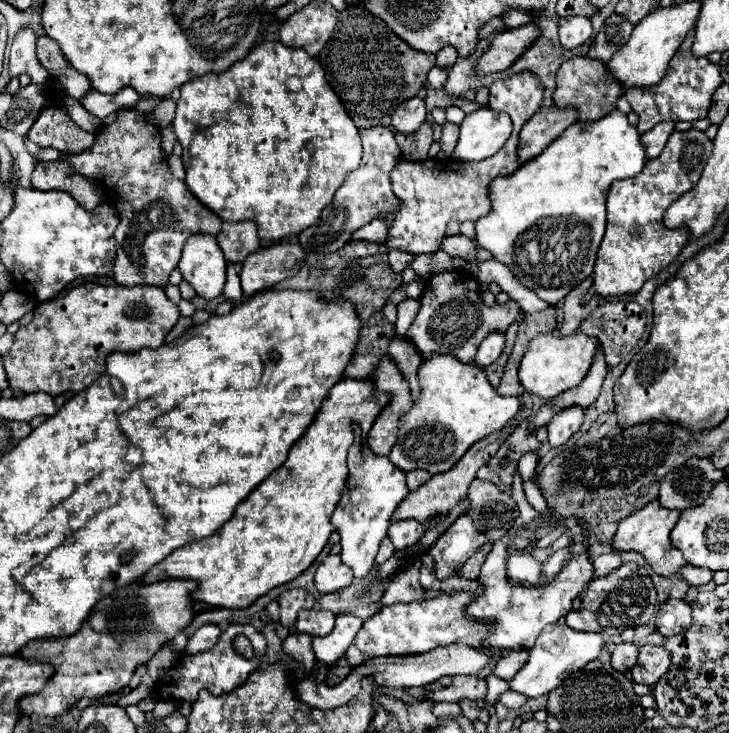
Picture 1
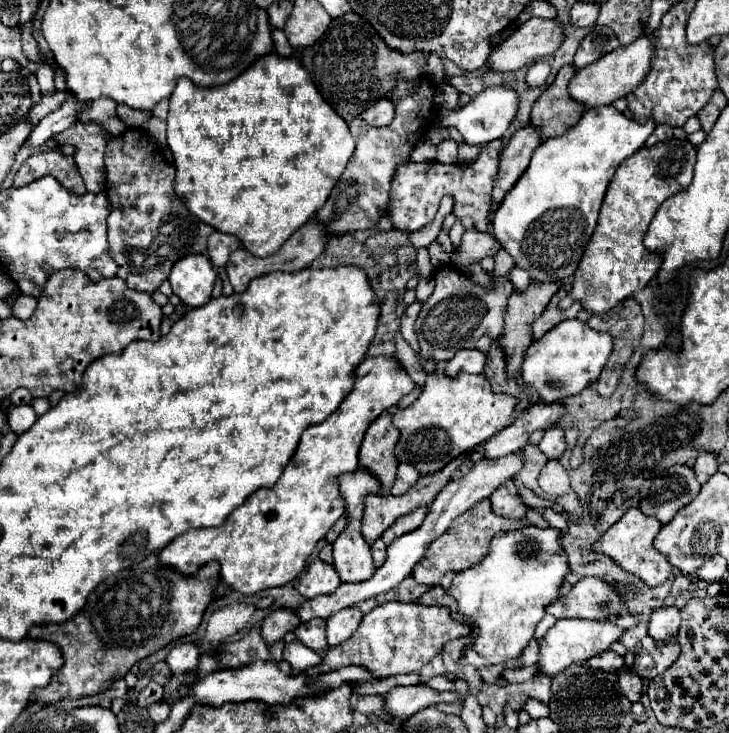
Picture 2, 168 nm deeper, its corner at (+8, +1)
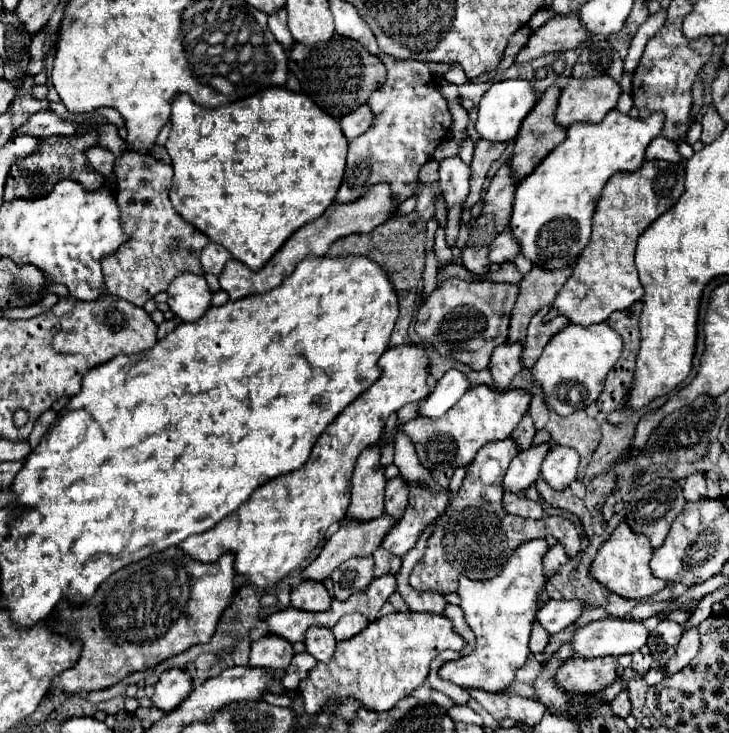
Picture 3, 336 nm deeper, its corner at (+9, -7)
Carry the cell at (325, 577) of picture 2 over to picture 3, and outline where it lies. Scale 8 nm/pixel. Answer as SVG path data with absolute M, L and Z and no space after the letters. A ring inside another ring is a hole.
M301 582L291 590L291 606L305 612L325 612L331 606L331 596L321 582Z

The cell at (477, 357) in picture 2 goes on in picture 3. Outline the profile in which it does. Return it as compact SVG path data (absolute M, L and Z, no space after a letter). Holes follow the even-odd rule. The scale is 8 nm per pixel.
M449 370L441 380L437 380L435 390L427 400L419 404L419 416L441 418L469 388L469 380L459 370Z

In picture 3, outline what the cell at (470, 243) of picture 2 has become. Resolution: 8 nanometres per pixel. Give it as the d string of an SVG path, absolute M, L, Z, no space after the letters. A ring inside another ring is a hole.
M505 230L493 240L489 250L489 260L497 264L513 262L517 254L519 254L519 244L515 242L515 236L511 234L511 230Z

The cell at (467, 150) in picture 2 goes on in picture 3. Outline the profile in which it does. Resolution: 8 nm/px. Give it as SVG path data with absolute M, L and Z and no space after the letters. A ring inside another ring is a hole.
M479 140L475 146L473 162L471 162L471 194L465 202L465 208L471 208L479 198L481 198L481 186L483 180L491 168L491 164L505 152L507 144L505 142L489 142L489 140Z

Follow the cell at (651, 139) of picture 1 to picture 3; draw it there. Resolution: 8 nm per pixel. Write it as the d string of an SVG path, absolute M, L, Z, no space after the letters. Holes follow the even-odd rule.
M657 136L657 138L649 144L645 160L667 160L667 162L673 162L673 164L683 162L681 154L677 152L677 142L669 142L669 140L663 138L663 136Z

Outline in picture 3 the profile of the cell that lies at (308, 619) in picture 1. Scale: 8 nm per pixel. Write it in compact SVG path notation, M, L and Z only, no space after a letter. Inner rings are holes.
M311 626L307 630L307 638L305 638L305 646L307 652L311 652L319 662L329 662L333 652L335 652L335 636L331 634L329 628L319 628L319 626Z

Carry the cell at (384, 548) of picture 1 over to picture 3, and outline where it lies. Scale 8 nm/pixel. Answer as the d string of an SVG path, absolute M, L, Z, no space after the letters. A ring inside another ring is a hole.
M377 548L375 554L375 576L383 576L383 574L397 574L397 570L401 568L401 558L387 552L385 548Z

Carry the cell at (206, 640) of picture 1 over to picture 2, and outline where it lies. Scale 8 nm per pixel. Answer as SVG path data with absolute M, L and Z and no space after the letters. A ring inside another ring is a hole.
M182 642L182 644L174 646L166 656L166 662L172 670L172 678L166 684L166 688L170 688L170 690L178 688L186 680L186 672L196 670L198 656L200 656L200 646L196 642Z

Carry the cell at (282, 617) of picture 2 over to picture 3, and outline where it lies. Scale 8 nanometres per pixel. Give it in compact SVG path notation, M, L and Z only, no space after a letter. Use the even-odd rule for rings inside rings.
M263 636L261 640L251 644L249 664L253 668L271 668L281 670L287 668L293 658L293 646L285 638L279 636Z

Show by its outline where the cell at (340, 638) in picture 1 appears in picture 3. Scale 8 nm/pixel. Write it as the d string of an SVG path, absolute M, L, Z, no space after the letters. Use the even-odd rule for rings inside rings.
M347 614L335 624L333 634L337 640L347 640L347 638L353 638L355 634L359 634L363 628L367 628L367 624L369 624L369 620L363 618L361 614Z

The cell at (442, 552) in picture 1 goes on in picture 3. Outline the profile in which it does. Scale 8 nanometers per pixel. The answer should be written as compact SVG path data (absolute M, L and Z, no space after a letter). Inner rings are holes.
M511 438L503 442L489 442L475 454L475 462L467 466L467 474L457 496L451 500L447 510L439 516L433 526L433 534L427 540L427 550L421 560L415 564L409 584L415 590L433 590L439 594L457 592L459 576L467 576L471 580L487 580L503 570L509 554L513 554L515 546L523 542L545 538L547 534L555 536L559 544L565 546L569 558L581 548L581 536L575 524L561 516L547 516L543 520L527 520L519 516L511 516L503 510L503 474L509 468L509 462L517 456L517 446Z

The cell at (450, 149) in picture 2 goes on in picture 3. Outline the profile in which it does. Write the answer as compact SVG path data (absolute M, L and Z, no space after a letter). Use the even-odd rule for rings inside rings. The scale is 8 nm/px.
M451 156L441 160L439 166L439 184L441 192L447 204L447 226L445 226L445 240L447 246L453 248L459 236L461 228L461 212L465 198L469 194L469 178L471 178L471 168L459 158Z

